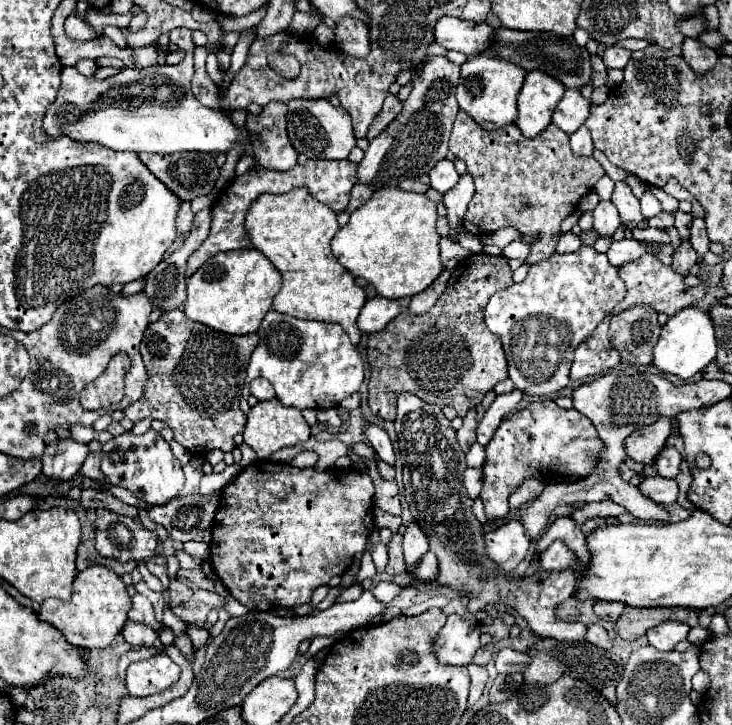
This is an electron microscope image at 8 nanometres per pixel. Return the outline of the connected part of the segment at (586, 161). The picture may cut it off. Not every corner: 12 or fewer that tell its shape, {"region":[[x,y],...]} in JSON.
{"region":[[460,110],[450,152],[476,194],[474,236],[526,236],[556,252],[562,220],[604,176],[554,124],[526,138]]}

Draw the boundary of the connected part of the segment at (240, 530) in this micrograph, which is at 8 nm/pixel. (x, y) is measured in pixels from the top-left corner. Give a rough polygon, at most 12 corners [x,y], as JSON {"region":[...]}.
{"region":[[256,460],[222,488],[210,562],[262,612],[364,552],[374,484]]}

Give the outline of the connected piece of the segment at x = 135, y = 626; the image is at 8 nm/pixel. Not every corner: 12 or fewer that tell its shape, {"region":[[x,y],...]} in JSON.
{"region":[[128,620],[122,628],[130,646],[154,646],[164,652],[148,624]]}

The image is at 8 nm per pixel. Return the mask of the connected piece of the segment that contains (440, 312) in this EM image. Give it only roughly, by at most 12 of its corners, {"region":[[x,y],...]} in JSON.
{"region":[[508,258],[458,262],[434,308],[370,334],[370,410],[460,418],[508,378],[486,328]]}

